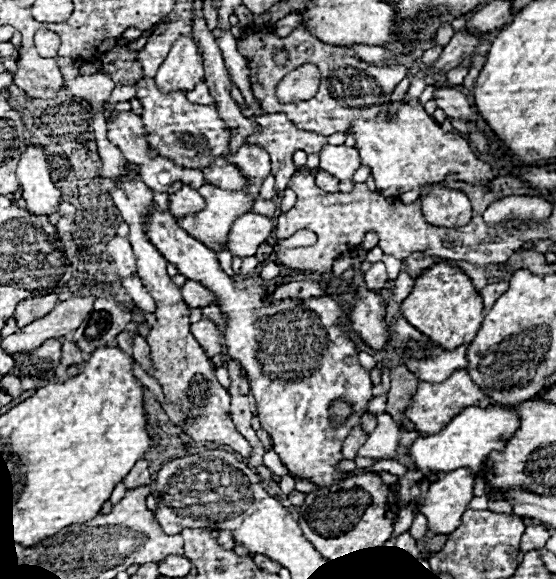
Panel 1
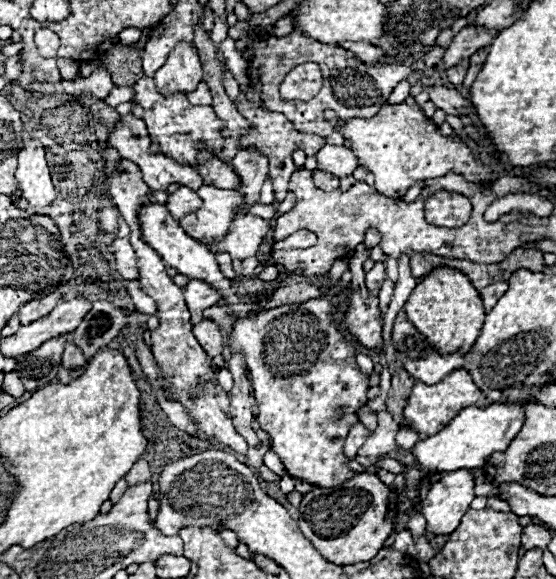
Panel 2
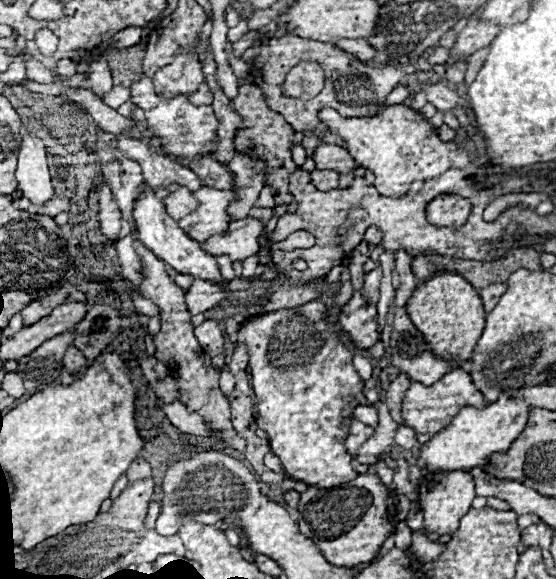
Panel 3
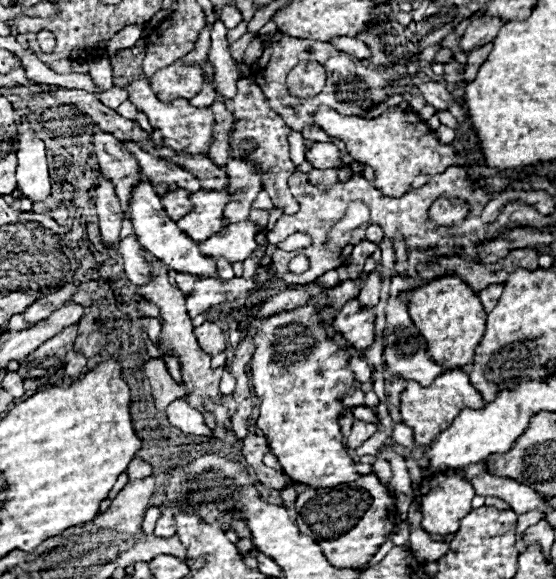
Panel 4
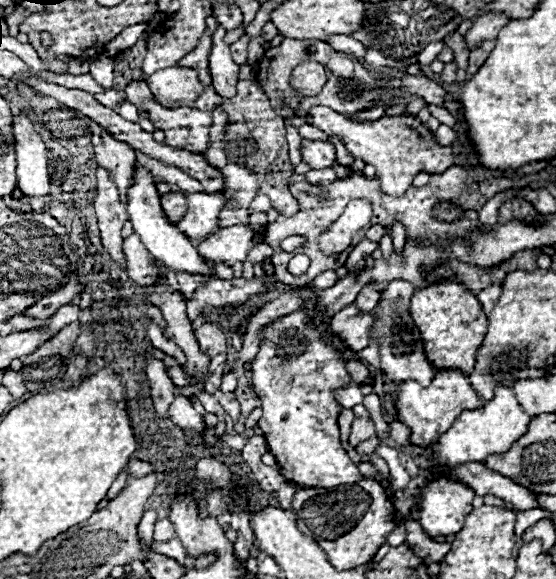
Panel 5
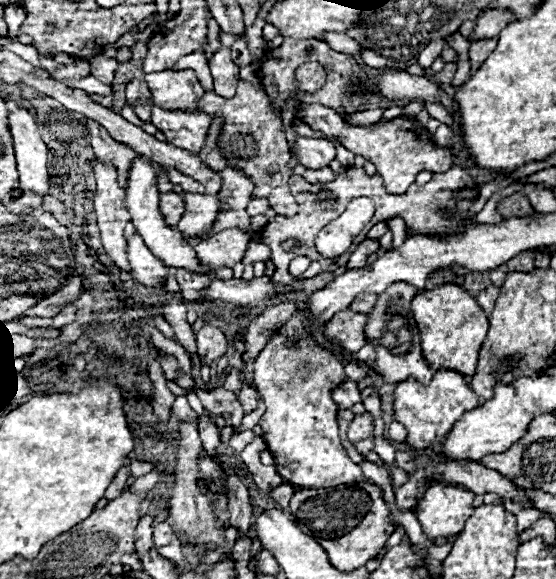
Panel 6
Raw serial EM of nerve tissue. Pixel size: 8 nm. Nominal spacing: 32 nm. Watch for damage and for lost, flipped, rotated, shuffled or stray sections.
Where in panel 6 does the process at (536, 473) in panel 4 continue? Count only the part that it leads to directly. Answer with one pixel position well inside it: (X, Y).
(553, 455)

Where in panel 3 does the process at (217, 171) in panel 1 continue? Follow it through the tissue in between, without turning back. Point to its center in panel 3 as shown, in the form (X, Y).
(213, 175)

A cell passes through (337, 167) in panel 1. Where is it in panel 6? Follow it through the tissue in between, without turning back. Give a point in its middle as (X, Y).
(312, 152)

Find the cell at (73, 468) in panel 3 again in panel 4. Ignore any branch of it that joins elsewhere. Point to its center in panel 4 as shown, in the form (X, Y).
(50, 463)

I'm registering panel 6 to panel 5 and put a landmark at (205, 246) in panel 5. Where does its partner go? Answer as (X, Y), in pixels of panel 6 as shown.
(205, 246)

